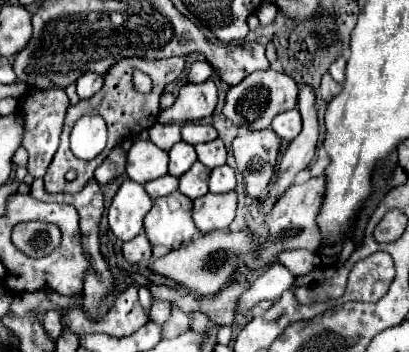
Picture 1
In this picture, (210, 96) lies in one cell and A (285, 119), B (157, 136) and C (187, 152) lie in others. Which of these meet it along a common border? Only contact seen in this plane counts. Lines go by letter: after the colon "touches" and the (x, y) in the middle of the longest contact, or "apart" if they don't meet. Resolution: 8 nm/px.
A: apart
B: touches (169, 122)
C: apart

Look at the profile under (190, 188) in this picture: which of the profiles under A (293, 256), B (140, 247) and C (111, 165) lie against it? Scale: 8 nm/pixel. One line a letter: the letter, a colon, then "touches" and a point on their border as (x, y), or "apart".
A: apart
B: apart
C: apart

